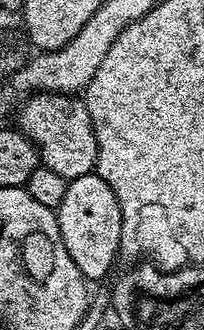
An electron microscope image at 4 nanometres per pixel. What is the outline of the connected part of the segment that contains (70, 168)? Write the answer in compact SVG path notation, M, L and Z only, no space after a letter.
M35 92L16 109L16 116L16 127L20 128L21 133L36 144L44 167L55 170L55 174L63 174L63 178L67 181L83 178L83 174L96 169L97 138L95 130L91 126L91 114L87 114L85 109L84 99L64 92Z

